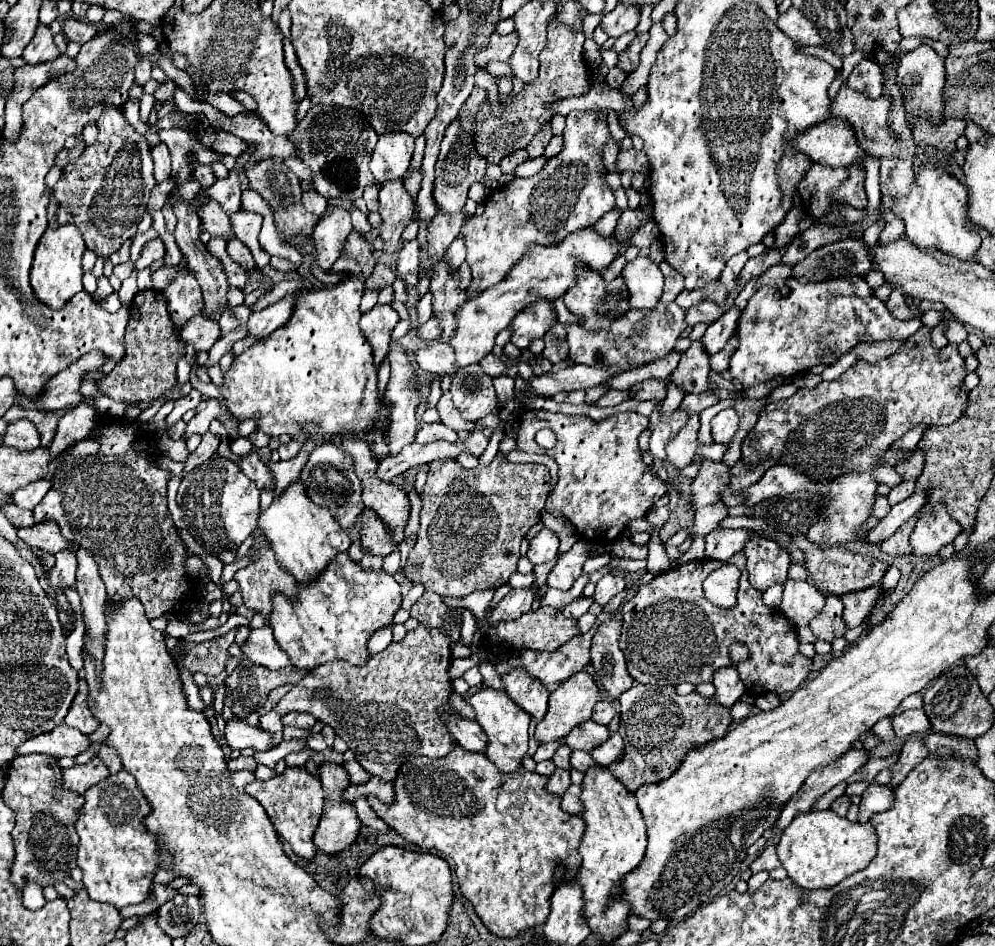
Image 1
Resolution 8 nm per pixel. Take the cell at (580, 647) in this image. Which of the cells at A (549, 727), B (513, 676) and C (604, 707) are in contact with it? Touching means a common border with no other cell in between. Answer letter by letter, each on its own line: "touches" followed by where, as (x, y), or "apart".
A: touches (570, 675)
B: touches (527, 671)
C: apart

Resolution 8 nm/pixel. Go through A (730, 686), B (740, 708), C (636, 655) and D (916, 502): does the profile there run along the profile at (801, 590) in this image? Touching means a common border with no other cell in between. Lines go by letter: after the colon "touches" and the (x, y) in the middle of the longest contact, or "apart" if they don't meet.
A: apart
B: apart
C: touches (787, 618)
D: apart

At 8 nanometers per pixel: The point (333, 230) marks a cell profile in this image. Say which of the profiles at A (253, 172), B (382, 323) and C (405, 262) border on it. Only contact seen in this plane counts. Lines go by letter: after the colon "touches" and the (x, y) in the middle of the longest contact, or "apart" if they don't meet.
A: touches (314, 227)
B: apart
C: apart

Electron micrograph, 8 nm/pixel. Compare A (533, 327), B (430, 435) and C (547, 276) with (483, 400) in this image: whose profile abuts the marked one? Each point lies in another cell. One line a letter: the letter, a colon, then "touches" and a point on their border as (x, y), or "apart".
A: apart
B: apart
C: touches (468, 364)

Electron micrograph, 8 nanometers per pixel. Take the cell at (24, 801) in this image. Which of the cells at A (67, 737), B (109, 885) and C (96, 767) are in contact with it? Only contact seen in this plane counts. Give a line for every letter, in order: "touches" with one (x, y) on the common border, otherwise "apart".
A: touches (38, 753)
B: touches (76, 830)
C: touches (69, 788)

